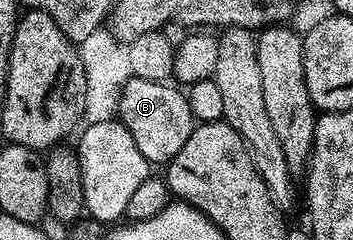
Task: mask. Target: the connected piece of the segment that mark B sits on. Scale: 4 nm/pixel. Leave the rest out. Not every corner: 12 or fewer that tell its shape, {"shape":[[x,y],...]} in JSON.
{"shape":[[132,77],[116,118],[151,165],[195,126],[186,92]]}

